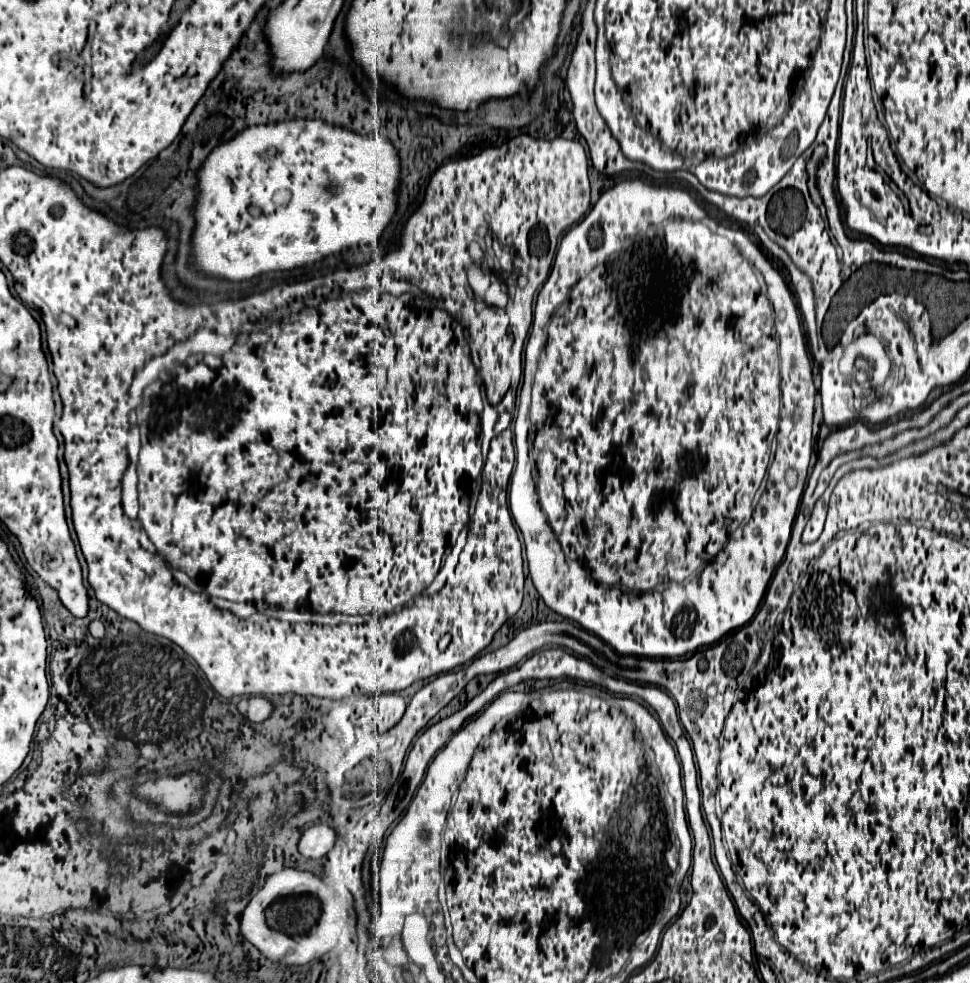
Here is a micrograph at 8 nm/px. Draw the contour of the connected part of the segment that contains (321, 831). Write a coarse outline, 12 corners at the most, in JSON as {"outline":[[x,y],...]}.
{"outline":[[314,824],[302,832],[298,850],[318,860],[334,846],[336,832]]}

